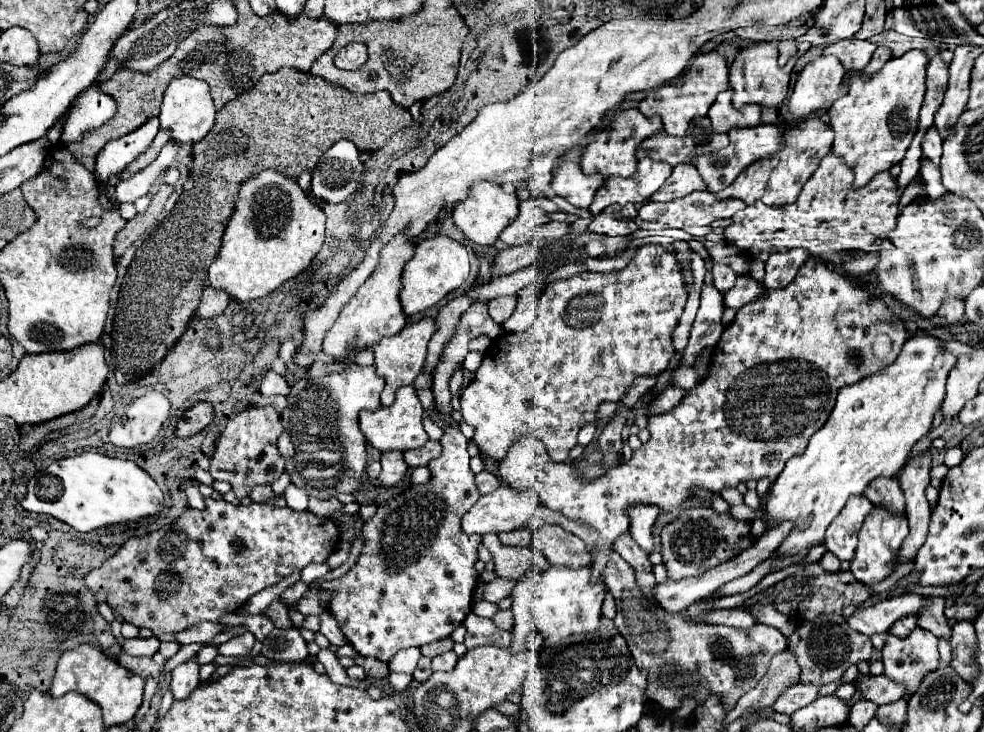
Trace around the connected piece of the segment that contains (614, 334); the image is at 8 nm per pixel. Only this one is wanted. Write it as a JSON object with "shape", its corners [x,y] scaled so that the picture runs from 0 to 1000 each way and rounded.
{"shape":[[[674,339],[674,355],[670,358],[658,358],[658,361],[649,361],[647,355],[641,355],[633,369],[629,372],[619,372],[619,374],[611,374],[611,372],[592,372],[588,377],[582,377],[578,383],[570,383],[570,385],[564,385],[560,391],[556,391],[556,396],[551,399],[548,404],[548,429],[542,440],[540,448],[536,448],[534,454],[529,456],[509,456],[505,459],[499,473],[493,478],[491,484],[491,495],[487,500],[487,505],[483,508],[483,516],[481,522],[471,533],[468,538],[468,566],[471,566],[471,577],[475,577],[477,582],[483,585],[483,596],[481,596],[481,604],[487,609],[487,615],[501,626],[501,628],[509,628],[517,609],[521,607],[521,598],[527,598],[532,593],[546,593],[560,628],[562,631],[574,631],[574,626],[578,626],[578,617],[580,612],[586,609],[586,593],[588,587],[599,579],[599,577],[607,577],[607,557],[609,552],[613,549],[629,549],[631,541],[641,530],[643,519],[647,514],[670,514],[672,508],[678,505],[682,489],[684,489],[684,467],[682,467],[682,456],[684,456],[684,448],[688,445],[690,440],[690,432],[696,421],[696,413],[698,413],[698,402],[696,402],[696,388],[692,385],[692,372],[688,369],[688,361],[686,361],[686,350],[684,347],[676,347],[676,339]]]}

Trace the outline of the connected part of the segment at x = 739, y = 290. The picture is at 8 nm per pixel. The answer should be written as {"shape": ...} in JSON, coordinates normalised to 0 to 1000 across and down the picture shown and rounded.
{"shape":[[[749,377],[747,391],[745,391],[741,399],[735,402],[737,418],[739,418],[739,421],[745,421],[745,423],[751,423],[753,418],[761,415],[765,407],[773,404],[775,399],[777,399],[775,388],[767,385],[767,383],[761,380],[761,377]]]}

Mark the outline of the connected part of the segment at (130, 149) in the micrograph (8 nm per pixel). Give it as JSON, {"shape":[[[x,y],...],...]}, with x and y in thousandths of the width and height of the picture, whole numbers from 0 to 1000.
{"shape":[[[151,161],[143,175],[127,183],[119,191],[113,191],[99,213],[97,243],[107,251],[111,238],[127,232],[141,210],[145,210],[162,180],[162,161]]]}

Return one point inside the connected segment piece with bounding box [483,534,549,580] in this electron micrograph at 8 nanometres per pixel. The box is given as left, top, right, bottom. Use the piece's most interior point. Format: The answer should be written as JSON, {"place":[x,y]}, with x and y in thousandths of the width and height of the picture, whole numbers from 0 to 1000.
{"place":[520,769]}

